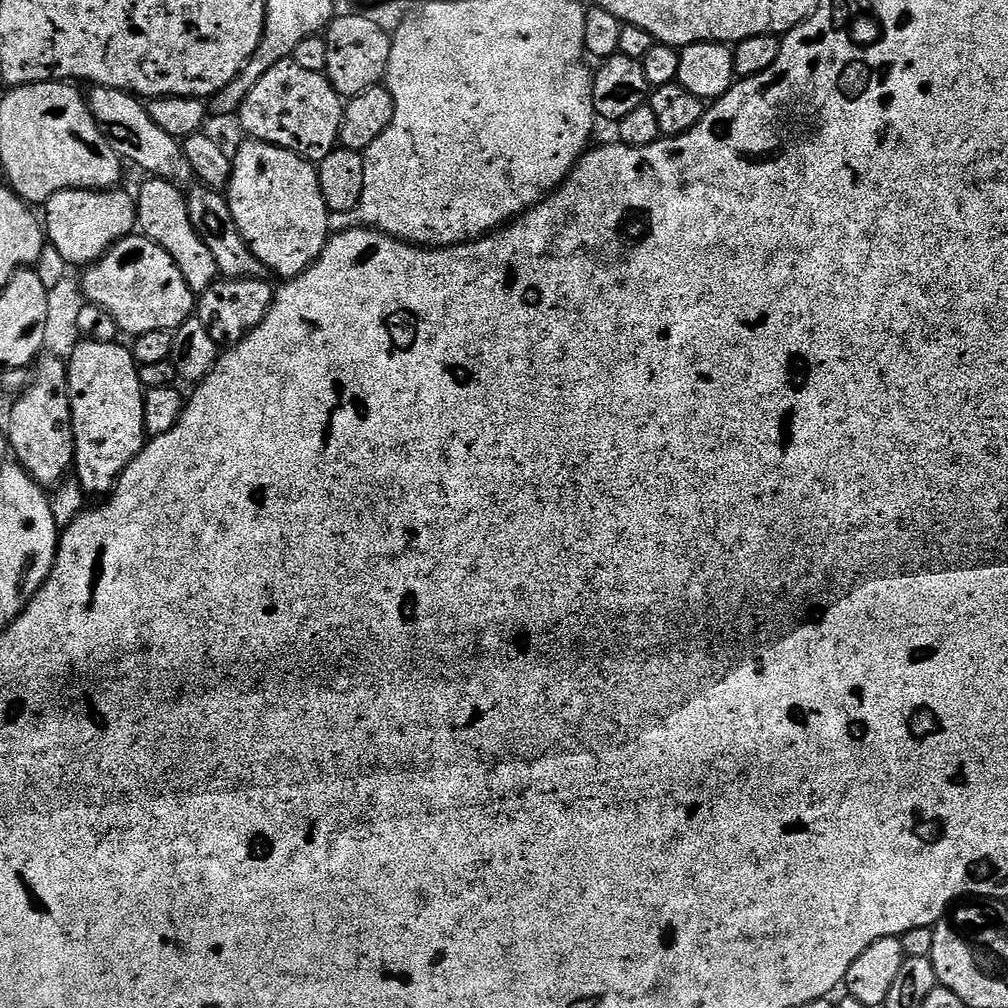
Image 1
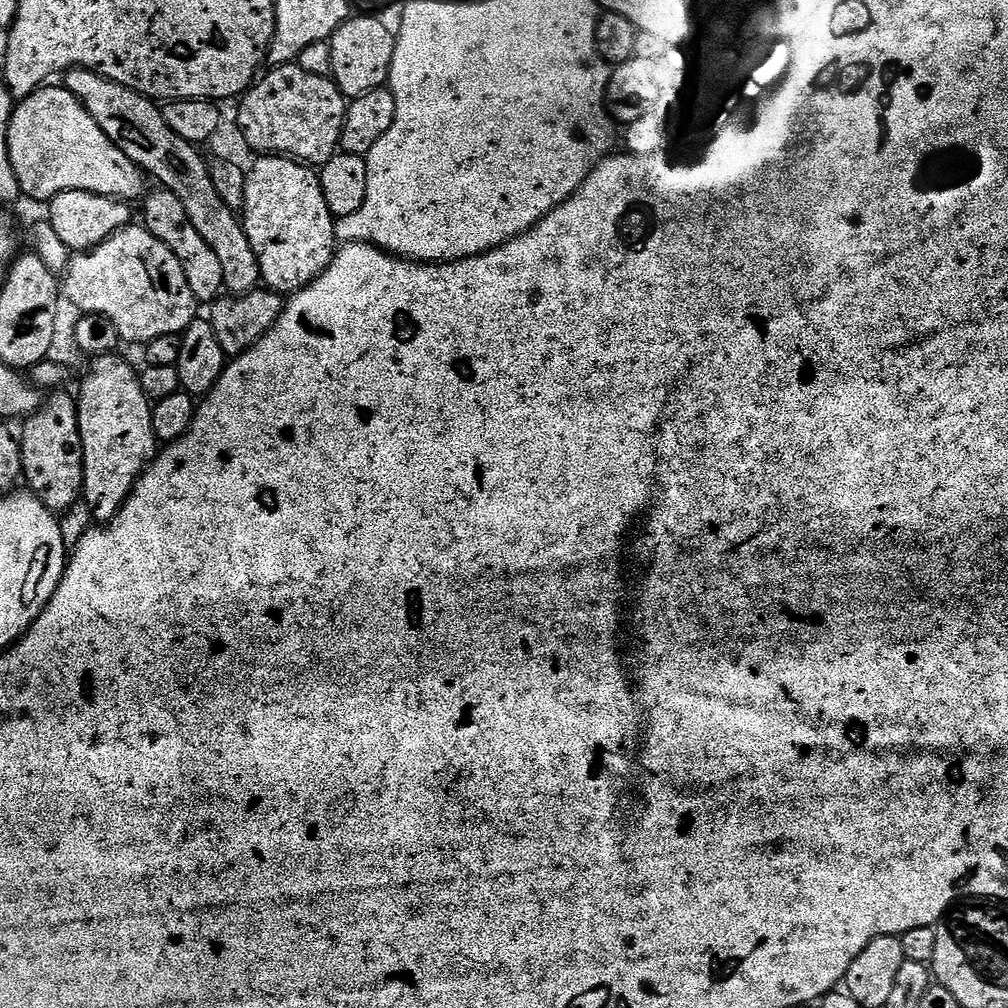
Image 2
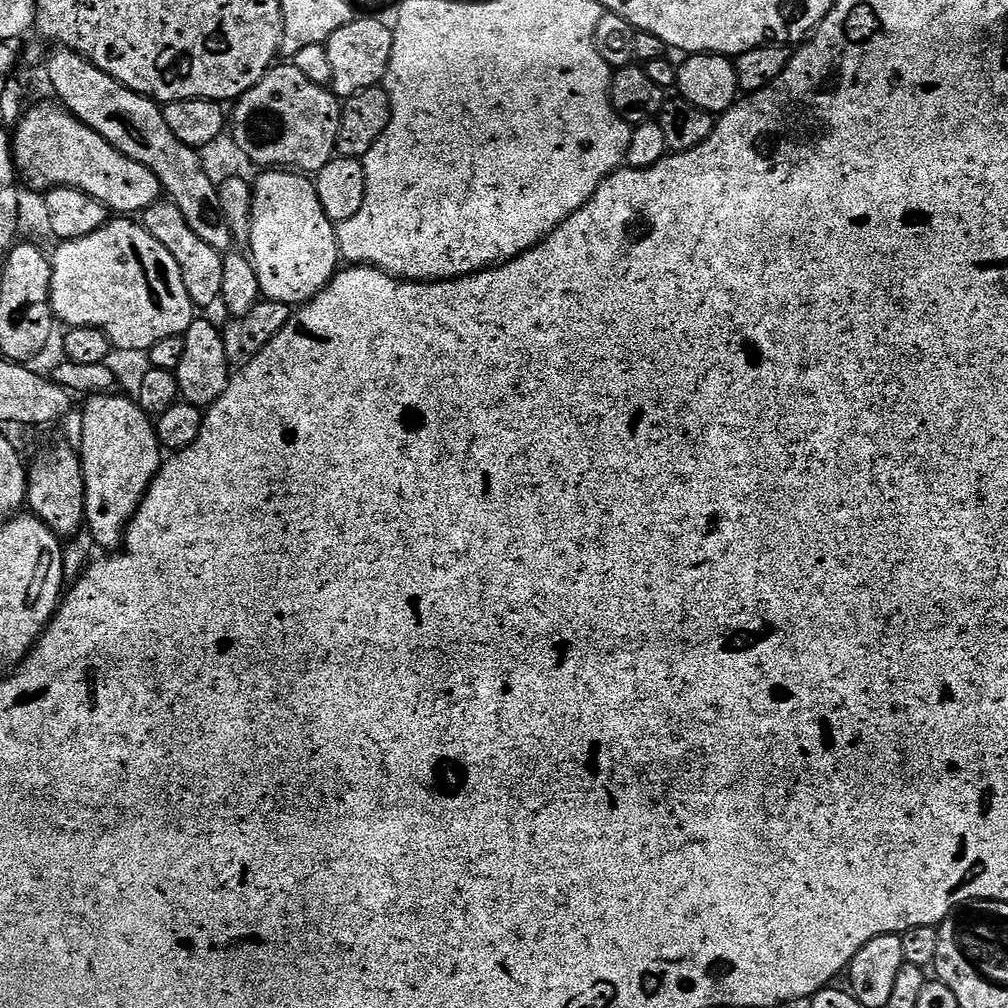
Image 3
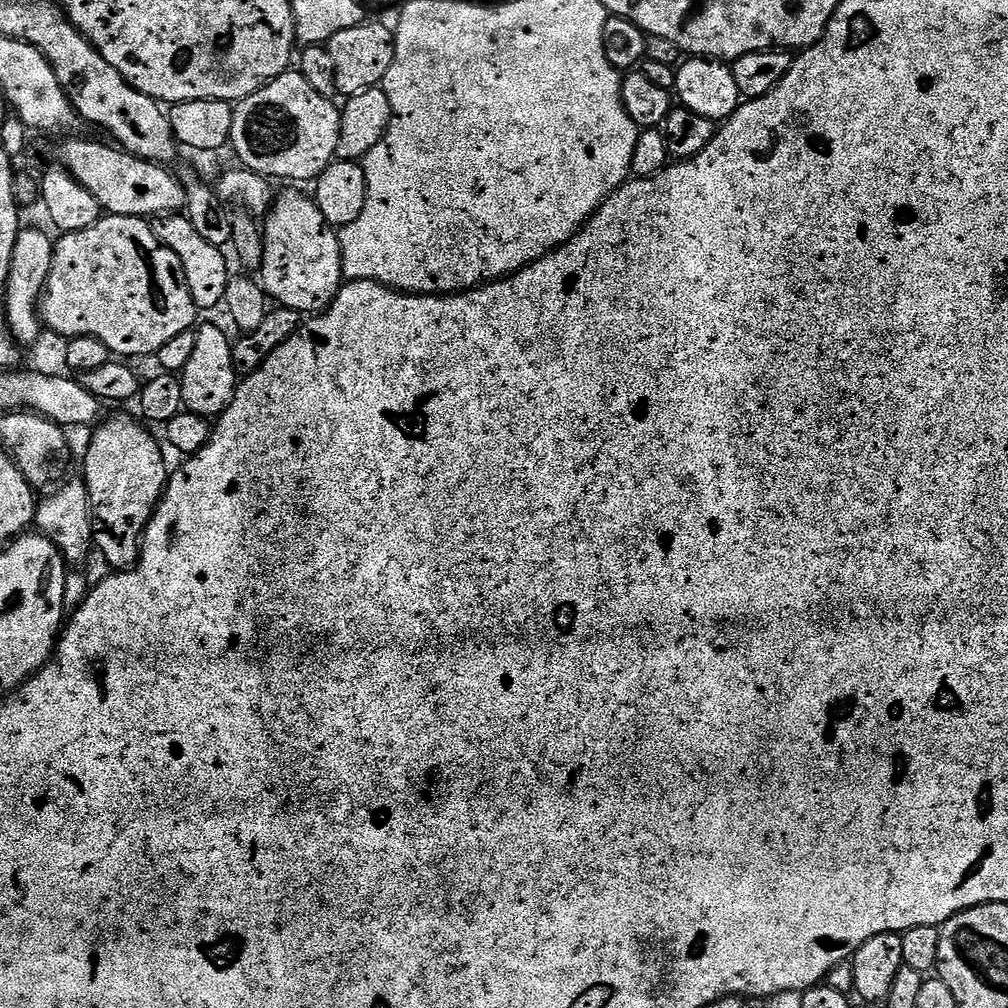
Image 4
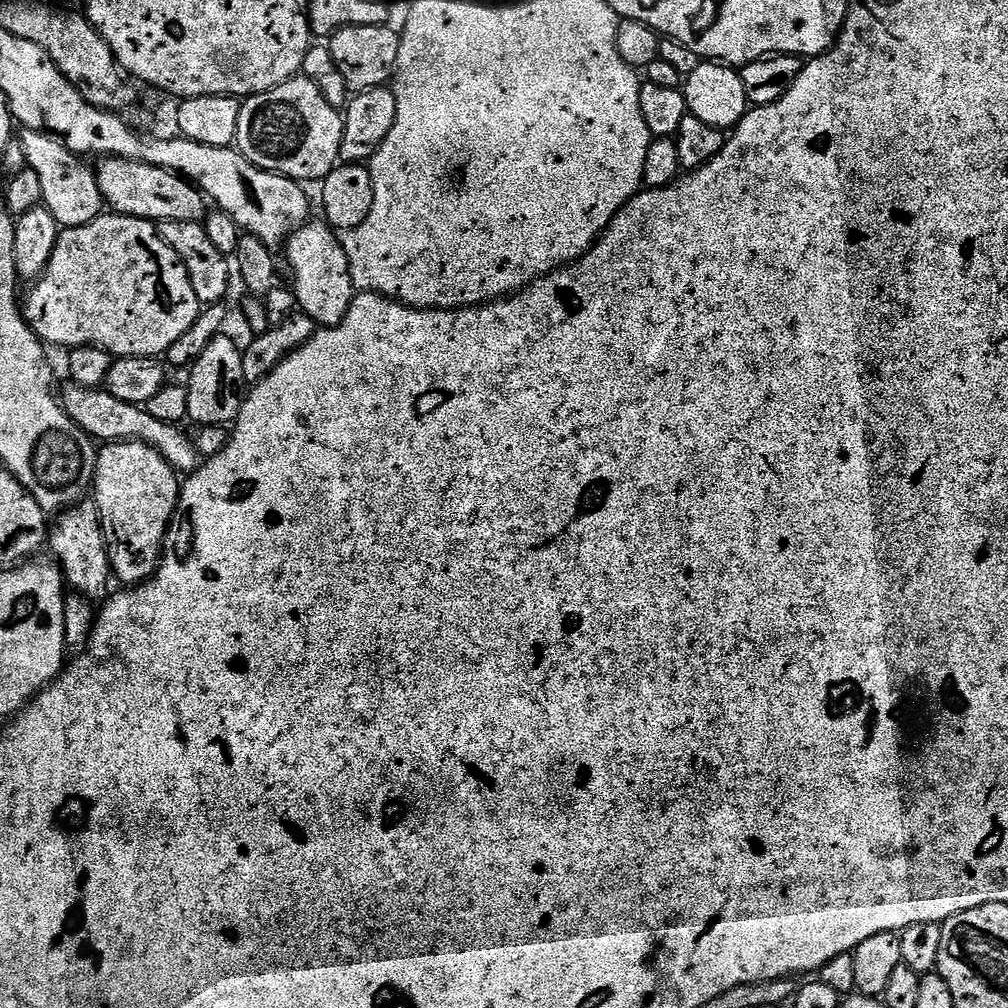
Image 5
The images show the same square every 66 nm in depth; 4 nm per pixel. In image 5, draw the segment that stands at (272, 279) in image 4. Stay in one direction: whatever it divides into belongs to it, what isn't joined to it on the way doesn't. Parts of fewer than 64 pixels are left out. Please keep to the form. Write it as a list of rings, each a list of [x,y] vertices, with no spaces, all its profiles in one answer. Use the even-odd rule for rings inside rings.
[[[309,222],[300,225],[287,237],[286,249],[288,248],[288,268],[292,271],[292,292],[296,295],[299,311],[307,316],[318,326],[333,328],[342,320],[354,295],[352,275],[348,269],[348,259],[341,237],[327,223]]]

